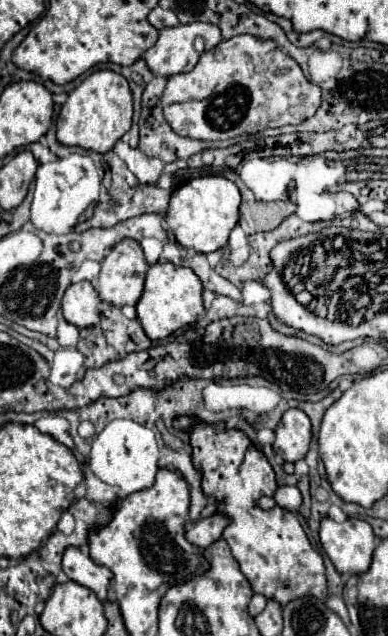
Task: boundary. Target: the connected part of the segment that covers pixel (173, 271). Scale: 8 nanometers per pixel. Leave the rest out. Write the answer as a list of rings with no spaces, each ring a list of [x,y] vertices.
[[[155,263],[145,277],[145,291],[137,303],[137,319],[149,339],[165,339],[185,325],[195,325],[205,315],[203,309],[203,285],[195,273],[187,267],[175,267],[171,263]]]

